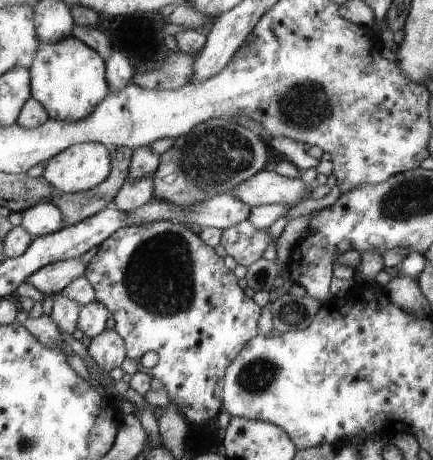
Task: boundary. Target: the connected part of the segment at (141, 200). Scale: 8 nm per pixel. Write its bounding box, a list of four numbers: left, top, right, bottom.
[112,174,153,212]

